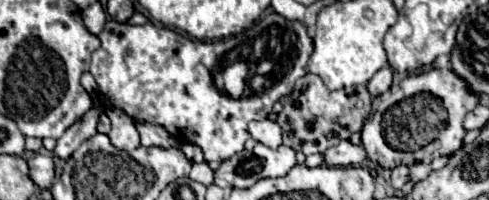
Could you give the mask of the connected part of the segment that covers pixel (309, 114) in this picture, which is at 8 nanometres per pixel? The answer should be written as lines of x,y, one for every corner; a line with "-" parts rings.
306,73
296,81
294,91
282,99
282,111
278,113
278,125
284,131
282,143
294,151
302,151
304,155
324,153
328,147
338,145
342,139
350,139
352,133
362,129
370,105
372,97
366,85
331,91
318,75

